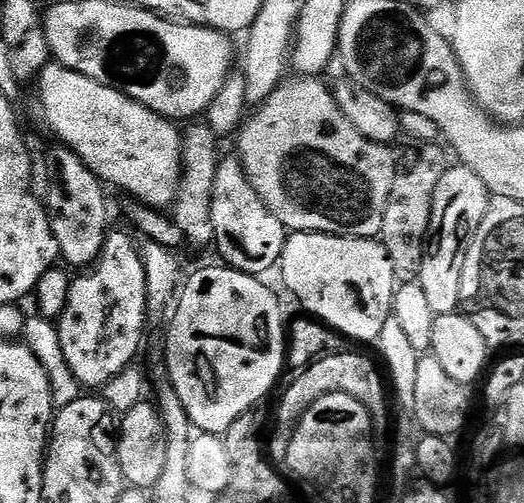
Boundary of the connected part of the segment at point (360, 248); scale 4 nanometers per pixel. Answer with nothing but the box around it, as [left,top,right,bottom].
[280,232,395,343]

